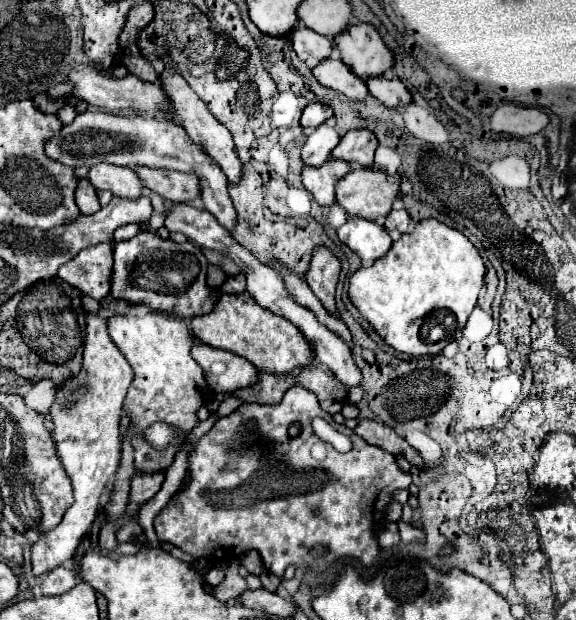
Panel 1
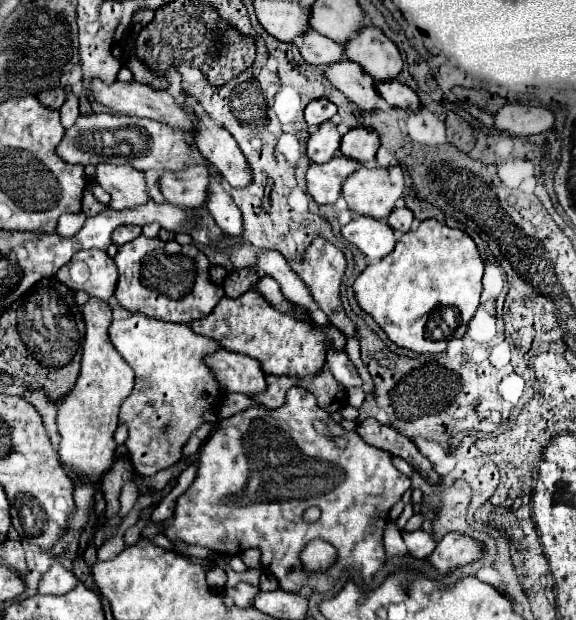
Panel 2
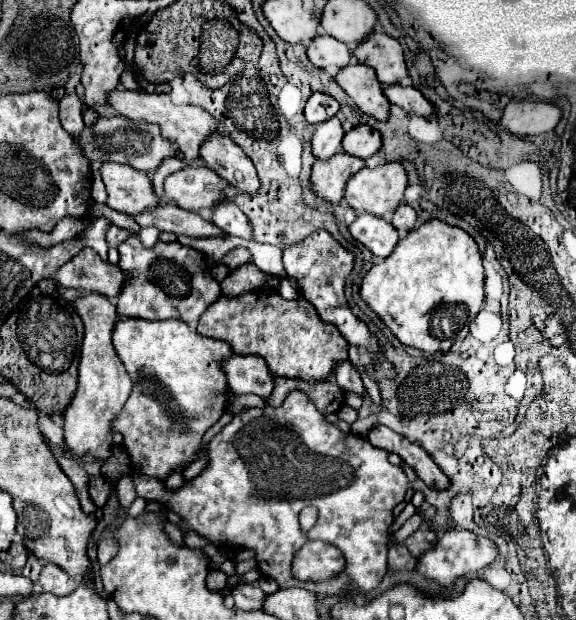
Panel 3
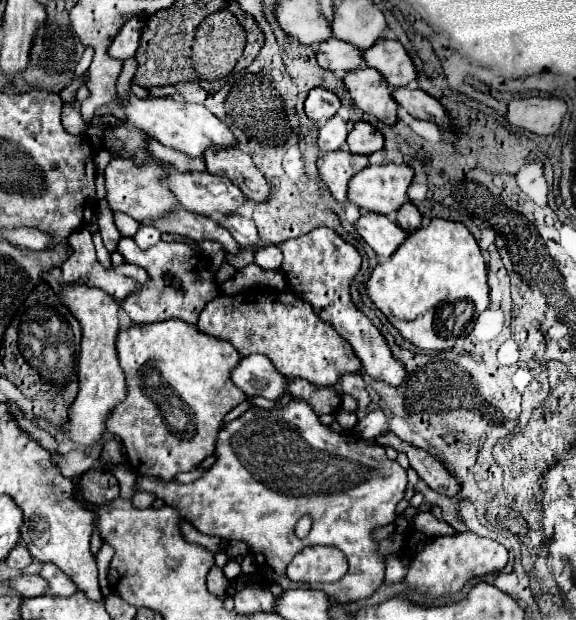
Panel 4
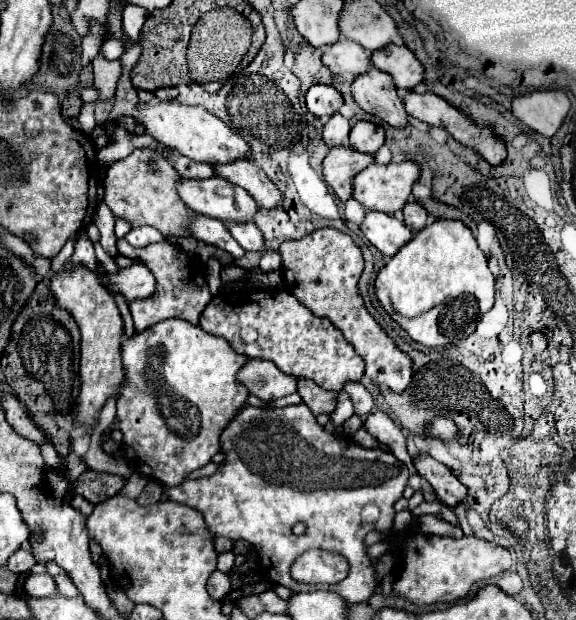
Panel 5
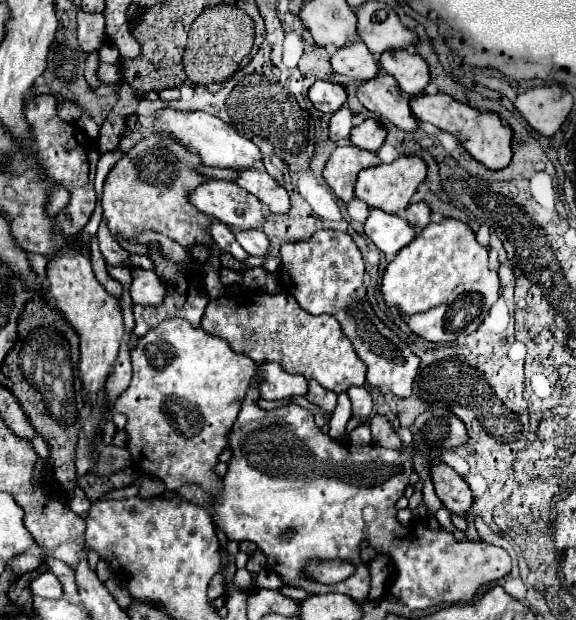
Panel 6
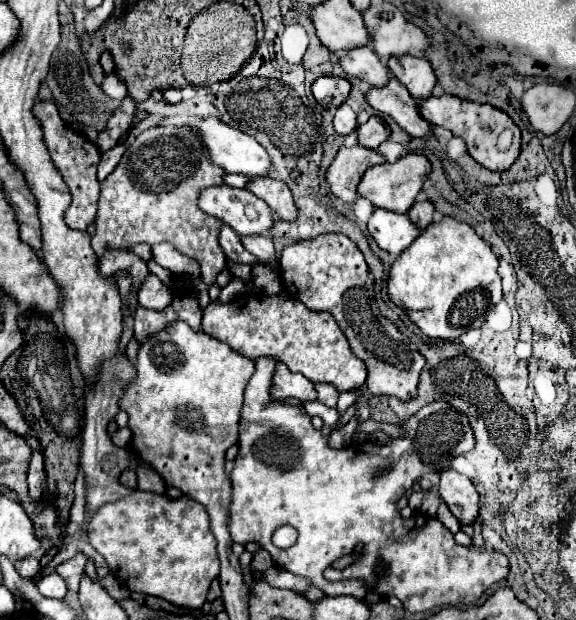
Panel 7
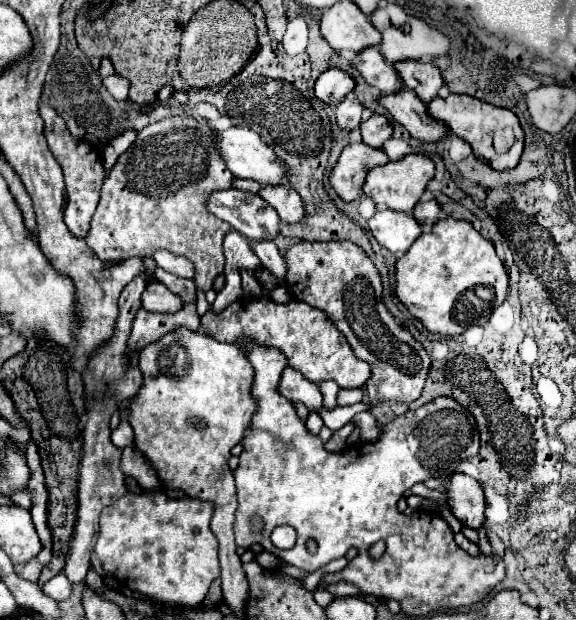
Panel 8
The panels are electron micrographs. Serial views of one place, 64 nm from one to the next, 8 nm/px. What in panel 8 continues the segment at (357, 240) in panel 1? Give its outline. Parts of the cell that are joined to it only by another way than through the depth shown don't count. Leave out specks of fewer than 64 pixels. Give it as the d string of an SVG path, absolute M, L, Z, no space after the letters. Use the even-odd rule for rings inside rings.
M380 210L368 220L368 228L380 246L390 250L392 254L404 254L412 242L422 234L420 224L402 212Z

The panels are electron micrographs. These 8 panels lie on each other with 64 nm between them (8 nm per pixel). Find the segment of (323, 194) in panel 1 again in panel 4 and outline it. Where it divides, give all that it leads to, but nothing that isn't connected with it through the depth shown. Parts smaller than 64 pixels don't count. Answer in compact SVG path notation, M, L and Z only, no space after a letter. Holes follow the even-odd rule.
M336 150L330 154L322 154L318 158L318 174L326 188L330 190L336 202L346 202L348 180L368 166L368 158L360 154L352 154L346 150Z

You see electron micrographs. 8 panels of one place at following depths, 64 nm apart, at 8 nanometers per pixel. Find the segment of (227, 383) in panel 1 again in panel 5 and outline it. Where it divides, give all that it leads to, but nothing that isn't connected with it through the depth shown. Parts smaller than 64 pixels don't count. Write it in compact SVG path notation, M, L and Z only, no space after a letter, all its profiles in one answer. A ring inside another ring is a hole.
M248 358L244 368L240 368L236 374L236 380L244 384L250 394L258 396L264 402L296 392L296 378L284 376L276 364L262 358Z

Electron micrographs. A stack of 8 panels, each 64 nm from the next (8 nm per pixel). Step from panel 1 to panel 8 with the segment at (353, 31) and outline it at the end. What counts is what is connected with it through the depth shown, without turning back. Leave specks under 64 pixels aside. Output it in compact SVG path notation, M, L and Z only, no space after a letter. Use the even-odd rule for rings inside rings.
M404 60L404 62L396 62L394 68L400 80L404 82L404 86L414 90L416 96L424 102L430 102L432 98L436 98L438 88L444 86L440 70L430 62L426 64L420 60Z

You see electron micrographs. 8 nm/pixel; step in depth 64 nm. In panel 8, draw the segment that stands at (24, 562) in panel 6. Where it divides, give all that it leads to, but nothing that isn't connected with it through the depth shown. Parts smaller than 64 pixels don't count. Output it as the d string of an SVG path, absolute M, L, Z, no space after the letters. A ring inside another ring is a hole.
M32 558L32 560L30 560L30 562L26 562L26 564L16 566L16 572L18 572L22 578L30 580L30 582L36 582L36 580L38 580L40 570L42 570L42 566L40 566L40 562L38 562L36 558Z

